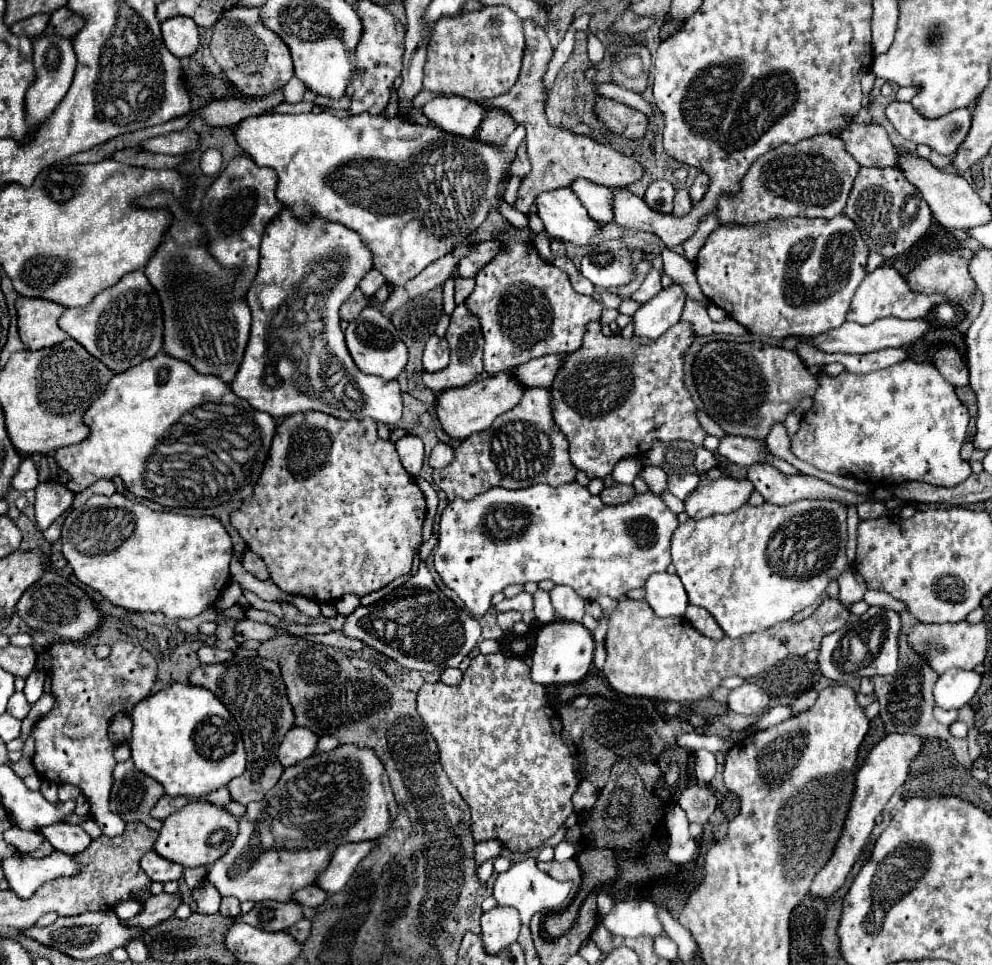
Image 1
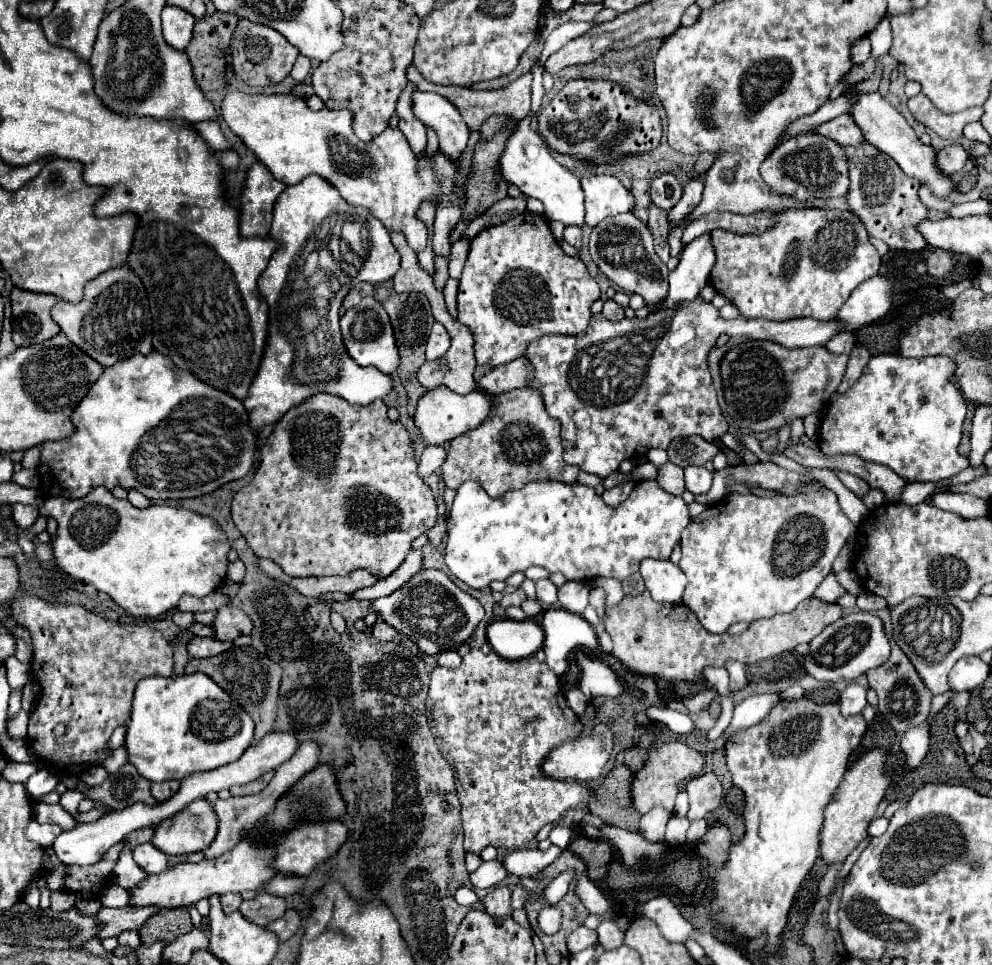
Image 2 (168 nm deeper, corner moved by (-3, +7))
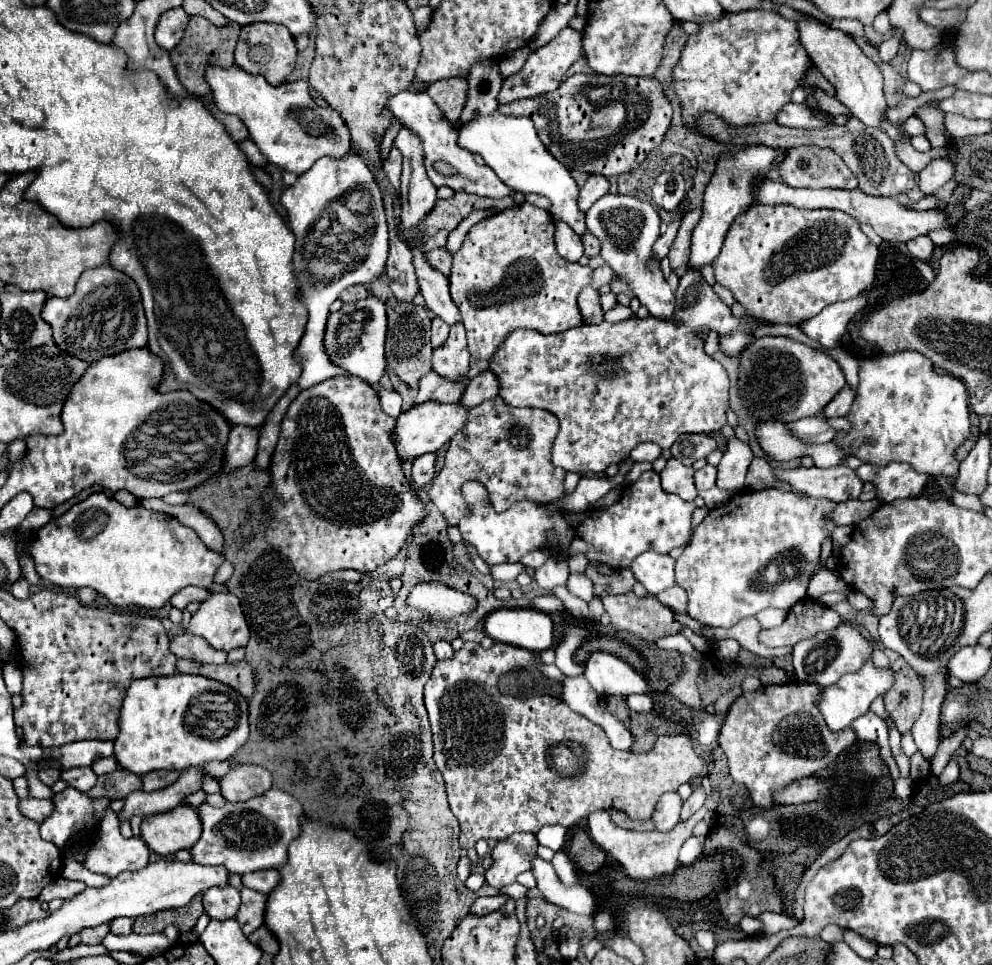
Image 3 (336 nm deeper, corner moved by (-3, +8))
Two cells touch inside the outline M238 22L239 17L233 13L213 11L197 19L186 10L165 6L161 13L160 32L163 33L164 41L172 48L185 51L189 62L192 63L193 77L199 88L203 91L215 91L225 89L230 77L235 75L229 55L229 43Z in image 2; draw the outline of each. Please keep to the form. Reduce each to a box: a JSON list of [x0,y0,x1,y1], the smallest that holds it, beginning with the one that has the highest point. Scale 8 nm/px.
[[160,6,197,51],[185,11,239,90]]

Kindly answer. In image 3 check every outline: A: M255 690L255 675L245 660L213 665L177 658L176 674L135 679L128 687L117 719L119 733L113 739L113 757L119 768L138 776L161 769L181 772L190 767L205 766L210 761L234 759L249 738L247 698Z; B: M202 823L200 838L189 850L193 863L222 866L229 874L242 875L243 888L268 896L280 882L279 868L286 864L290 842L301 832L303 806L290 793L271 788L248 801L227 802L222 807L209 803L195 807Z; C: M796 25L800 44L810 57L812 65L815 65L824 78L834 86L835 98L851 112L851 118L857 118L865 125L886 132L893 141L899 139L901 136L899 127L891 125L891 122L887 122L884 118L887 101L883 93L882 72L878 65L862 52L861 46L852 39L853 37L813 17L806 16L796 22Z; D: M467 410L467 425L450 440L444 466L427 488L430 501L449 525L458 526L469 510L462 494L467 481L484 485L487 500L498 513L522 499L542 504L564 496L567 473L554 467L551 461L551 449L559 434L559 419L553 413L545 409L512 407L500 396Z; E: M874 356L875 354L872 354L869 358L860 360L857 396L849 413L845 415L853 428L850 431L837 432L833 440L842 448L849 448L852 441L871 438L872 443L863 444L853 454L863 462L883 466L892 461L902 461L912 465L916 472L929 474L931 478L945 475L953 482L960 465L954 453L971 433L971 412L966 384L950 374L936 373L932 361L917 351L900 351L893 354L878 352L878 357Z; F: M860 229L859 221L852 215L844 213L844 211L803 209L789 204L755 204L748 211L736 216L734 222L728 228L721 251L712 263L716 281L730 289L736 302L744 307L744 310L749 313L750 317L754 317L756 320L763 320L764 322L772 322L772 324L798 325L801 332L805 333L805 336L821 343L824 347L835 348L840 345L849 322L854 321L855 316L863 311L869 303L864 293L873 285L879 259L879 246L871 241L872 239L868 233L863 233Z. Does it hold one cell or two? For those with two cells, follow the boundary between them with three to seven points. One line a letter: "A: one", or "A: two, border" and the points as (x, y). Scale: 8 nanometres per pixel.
A: two, border (177, 672), (201, 674), (214, 678), (230, 685), (246, 698)
B: two, border (278, 870), (266, 868), (241, 874)
C: one
D: one
E: one
F: two, border (863, 293), (829, 304), (817, 314), (803, 320), (798, 325)

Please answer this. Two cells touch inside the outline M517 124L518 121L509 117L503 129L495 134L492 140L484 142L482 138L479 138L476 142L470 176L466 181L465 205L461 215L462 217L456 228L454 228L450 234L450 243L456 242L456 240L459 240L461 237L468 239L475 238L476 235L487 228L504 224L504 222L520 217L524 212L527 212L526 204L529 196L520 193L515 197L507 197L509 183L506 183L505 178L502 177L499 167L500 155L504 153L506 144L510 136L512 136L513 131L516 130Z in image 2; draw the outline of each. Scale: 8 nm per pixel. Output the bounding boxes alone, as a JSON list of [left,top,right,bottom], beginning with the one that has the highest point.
[[450,117,518,243],[462,193,528,238]]

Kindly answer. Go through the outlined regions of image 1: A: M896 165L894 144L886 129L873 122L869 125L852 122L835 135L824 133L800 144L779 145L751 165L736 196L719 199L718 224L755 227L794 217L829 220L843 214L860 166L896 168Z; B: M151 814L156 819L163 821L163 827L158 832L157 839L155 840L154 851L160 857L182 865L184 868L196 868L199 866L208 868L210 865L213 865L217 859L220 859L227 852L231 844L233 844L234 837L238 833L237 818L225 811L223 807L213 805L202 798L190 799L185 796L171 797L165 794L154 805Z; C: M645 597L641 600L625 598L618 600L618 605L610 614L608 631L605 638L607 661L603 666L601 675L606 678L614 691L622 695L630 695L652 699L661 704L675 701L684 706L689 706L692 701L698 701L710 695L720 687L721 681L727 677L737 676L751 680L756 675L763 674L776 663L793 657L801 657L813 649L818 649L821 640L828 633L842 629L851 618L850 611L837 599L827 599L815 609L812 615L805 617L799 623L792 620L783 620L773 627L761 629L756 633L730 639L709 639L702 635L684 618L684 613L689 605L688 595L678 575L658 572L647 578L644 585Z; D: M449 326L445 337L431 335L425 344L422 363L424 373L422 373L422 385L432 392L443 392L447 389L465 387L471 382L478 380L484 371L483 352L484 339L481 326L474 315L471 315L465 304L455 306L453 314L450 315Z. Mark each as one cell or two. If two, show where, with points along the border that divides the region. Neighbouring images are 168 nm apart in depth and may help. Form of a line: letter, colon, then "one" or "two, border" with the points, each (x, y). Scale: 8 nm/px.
A: two, border (838, 134), (845, 151), (859, 166)
B: two, border (191, 799), (180, 809), (170, 814), (164, 822)
C: two, border (644, 597), (648, 606), (659, 616), (683, 616)
D: two, border (445, 338), (449, 351), (447, 364), (439, 370), (424, 372)

